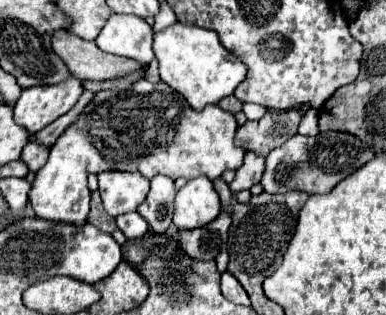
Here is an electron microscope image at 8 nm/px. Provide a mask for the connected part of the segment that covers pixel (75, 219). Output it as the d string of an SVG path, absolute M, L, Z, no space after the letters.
M148 80L134 82L128 90L102 90L96 92L90 106L78 116L74 124L68 126L68 130L58 138L56 146L50 148L50 158L44 164L44 168L38 170L34 188L30 192L30 202L38 218L46 220L58 220L58 222L70 222L70 224L82 224L86 222L88 210L90 210L90 190L88 190L88 174L90 172L104 172L104 170L126 170L126 172L140 172L144 178L154 178L156 174L164 174L170 178L196 178L196 176L208 176L210 180L220 178L224 170L236 170L242 166L244 150L234 146L234 134L236 134L236 120L230 112L222 110L220 106L212 104L206 106L202 112L192 110L186 100L172 90L168 84L158 82L150 84Z

